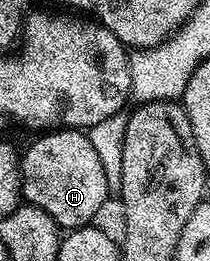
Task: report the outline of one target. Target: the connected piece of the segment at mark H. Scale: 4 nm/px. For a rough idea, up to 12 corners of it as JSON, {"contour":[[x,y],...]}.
{"contour":[[80,129],[33,139],[20,189],[61,229],[89,226],[110,198]]}

